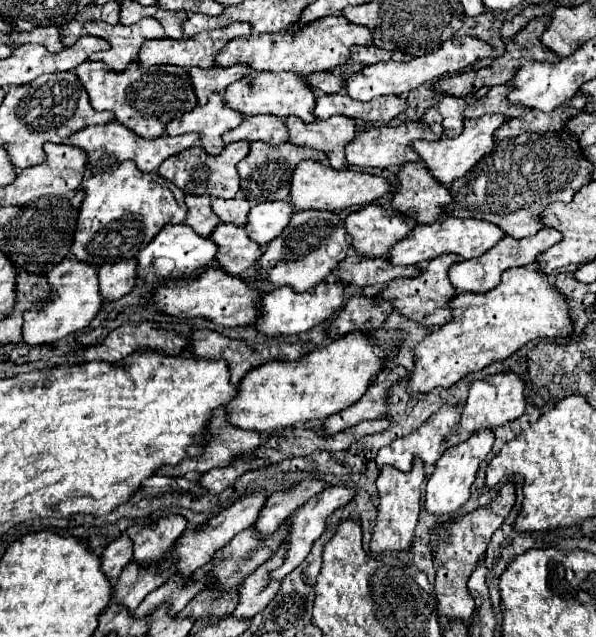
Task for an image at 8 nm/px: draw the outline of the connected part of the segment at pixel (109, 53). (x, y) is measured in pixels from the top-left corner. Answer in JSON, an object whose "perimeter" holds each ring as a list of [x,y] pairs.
{"perimeter":[[[141,19],[135,25],[107,25],[99,21],[85,23],[85,33],[105,39],[111,47],[99,55],[91,55],[89,61],[103,61],[113,71],[123,71],[129,63],[137,61],[137,53],[147,39],[161,39],[163,27],[157,19]]]}

